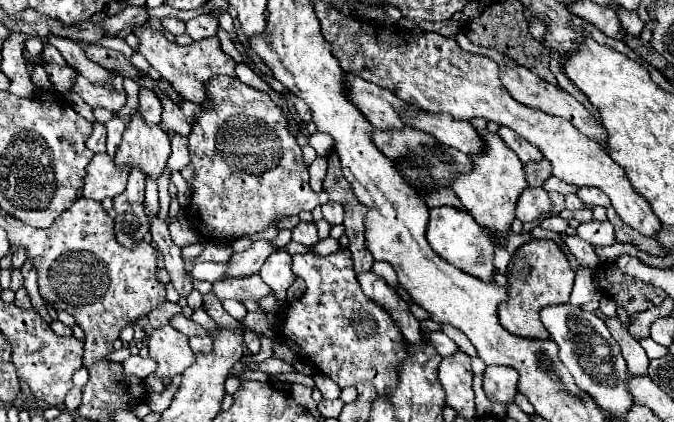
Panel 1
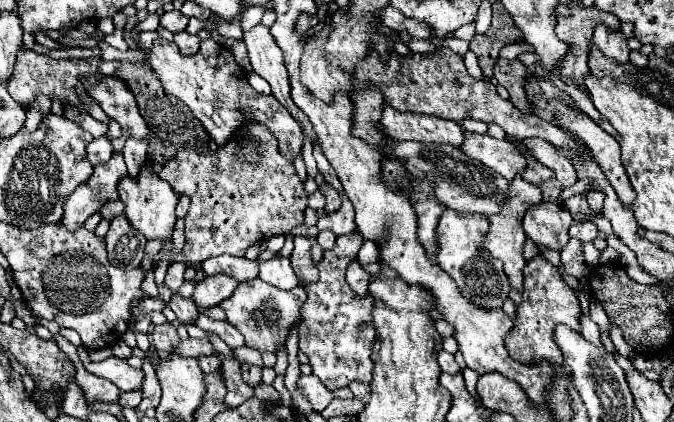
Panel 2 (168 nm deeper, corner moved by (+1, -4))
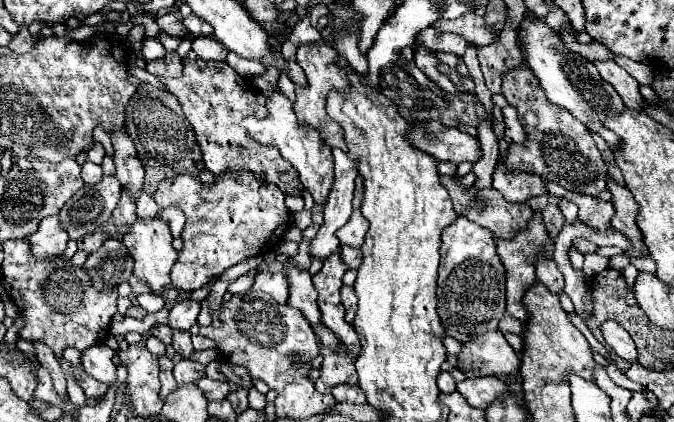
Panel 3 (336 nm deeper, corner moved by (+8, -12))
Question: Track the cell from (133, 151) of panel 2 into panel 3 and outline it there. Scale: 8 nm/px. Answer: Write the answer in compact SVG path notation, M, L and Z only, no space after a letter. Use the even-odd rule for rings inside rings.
M127 190L121 192L121 200L117 204L117 208L113 210L113 218L117 222L117 228L119 228L119 236L125 234L125 228L129 228L129 224L133 220L137 220L137 214L135 214L135 200L129 198Z

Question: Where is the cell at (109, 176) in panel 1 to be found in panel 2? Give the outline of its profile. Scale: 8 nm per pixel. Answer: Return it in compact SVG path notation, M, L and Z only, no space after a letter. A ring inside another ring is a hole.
M80 184L74 190L74 194L66 200L64 216L62 216L60 224L64 224L70 232L76 232L76 228L80 228L88 216L98 212L102 208L102 204L104 202L98 200L98 190L92 190L86 184Z

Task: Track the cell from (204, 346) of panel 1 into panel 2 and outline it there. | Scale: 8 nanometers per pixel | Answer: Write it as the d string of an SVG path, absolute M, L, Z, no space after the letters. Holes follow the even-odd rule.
M200 356L198 364L200 364L204 374L212 374L212 372L218 372L222 368L222 360L214 358L214 356Z

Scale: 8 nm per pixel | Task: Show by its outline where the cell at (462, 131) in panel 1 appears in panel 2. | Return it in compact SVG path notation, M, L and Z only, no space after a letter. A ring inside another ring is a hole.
M468 134L466 140L460 146L470 158L480 160L494 172L502 174L508 182L514 180L516 174L522 174L526 168L526 158L518 150L516 144L510 144L506 140L494 140L488 134Z

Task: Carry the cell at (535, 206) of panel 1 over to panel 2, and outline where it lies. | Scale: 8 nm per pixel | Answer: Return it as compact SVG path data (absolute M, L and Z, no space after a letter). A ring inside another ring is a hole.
M542 202L540 206L532 206L526 212L524 230L534 244L560 252L570 240L568 228L572 226L572 222L574 220L566 208L562 208L560 204Z

